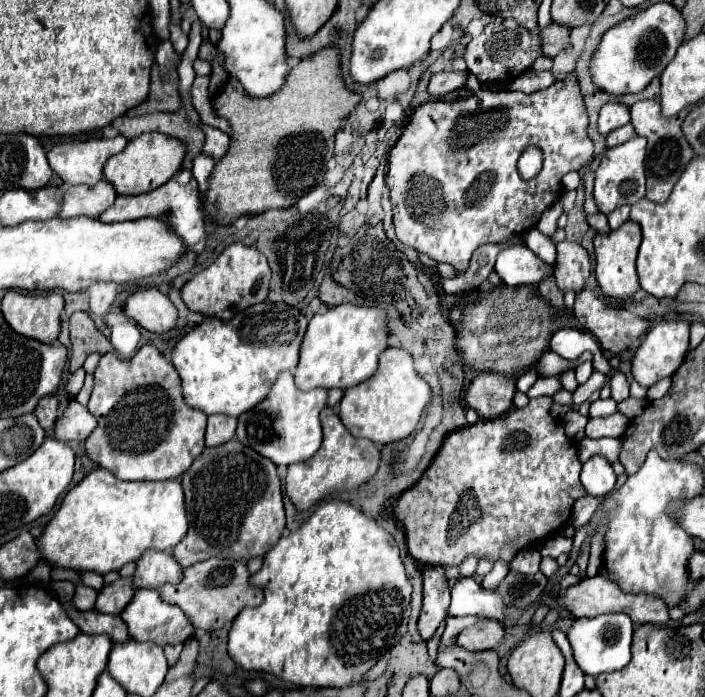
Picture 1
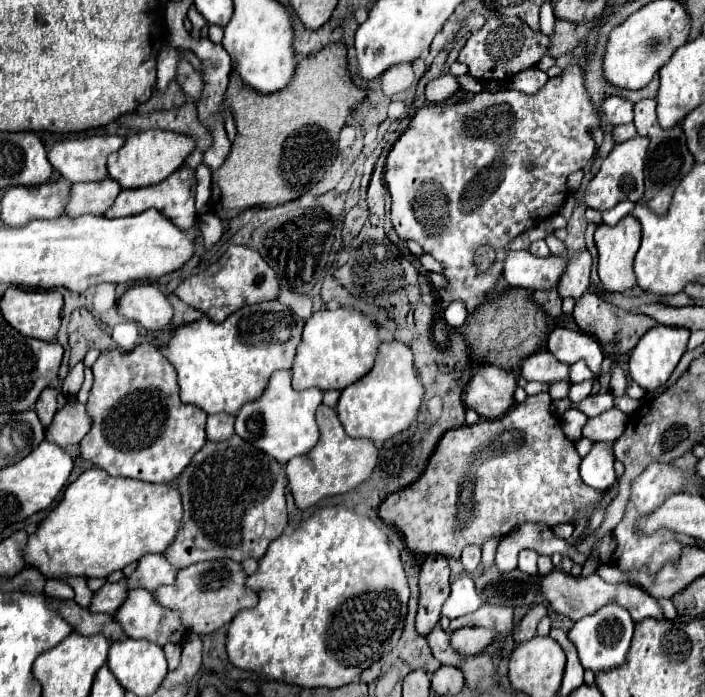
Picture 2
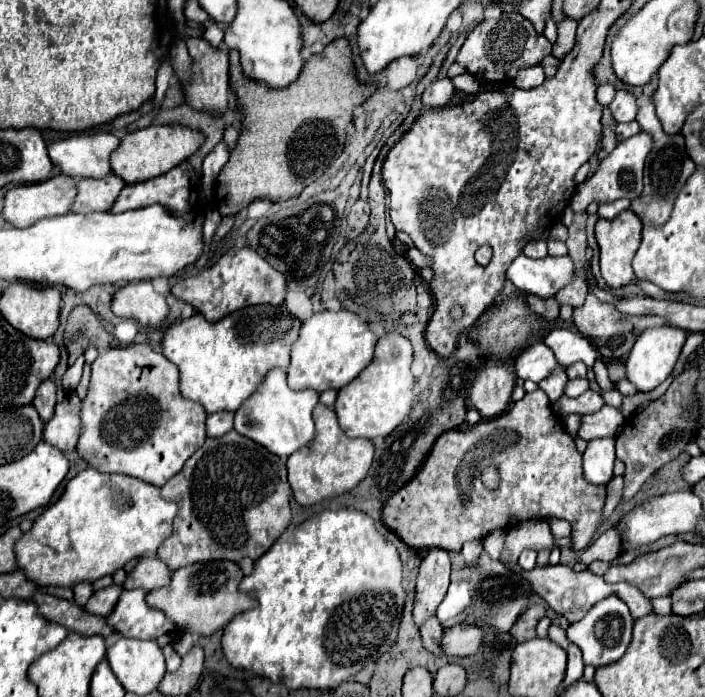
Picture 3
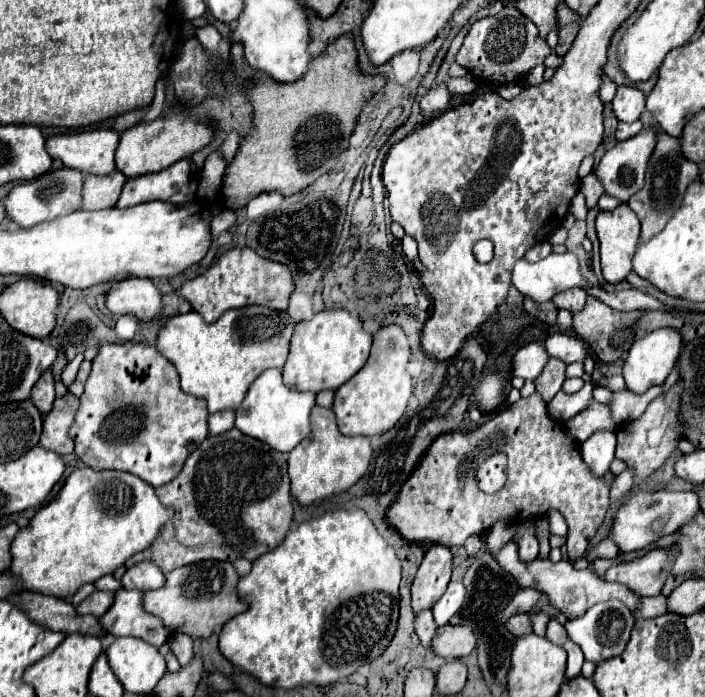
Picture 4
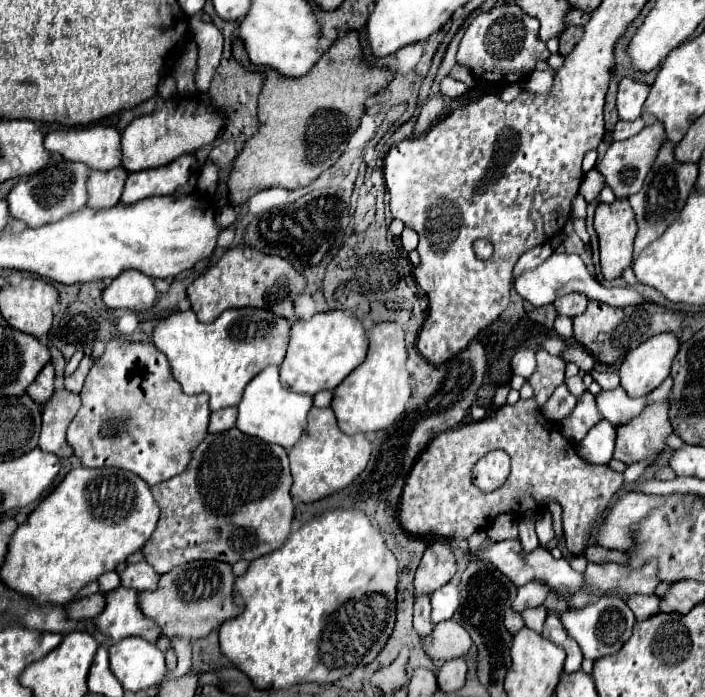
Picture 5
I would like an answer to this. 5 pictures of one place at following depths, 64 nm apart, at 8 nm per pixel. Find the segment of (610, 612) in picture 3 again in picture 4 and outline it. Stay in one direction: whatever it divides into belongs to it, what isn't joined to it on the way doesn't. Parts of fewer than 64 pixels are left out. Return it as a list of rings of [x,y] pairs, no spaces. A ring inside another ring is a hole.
[[[606,600],[606,602],[598,602],[594,604],[582,618],[576,618],[576,620],[568,620],[566,622],[566,632],[568,632],[568,638],[572,642],[576,642],[582,652],[584,652],[584,658],[588,662],[602,662],[602,660],[608,660],[608,658],[614,658],[614,656],[620,656],[630,640],[630,630],[634,626],[634,616],[632,612],[628,612],[628,608],[620,602],[620,600]]]

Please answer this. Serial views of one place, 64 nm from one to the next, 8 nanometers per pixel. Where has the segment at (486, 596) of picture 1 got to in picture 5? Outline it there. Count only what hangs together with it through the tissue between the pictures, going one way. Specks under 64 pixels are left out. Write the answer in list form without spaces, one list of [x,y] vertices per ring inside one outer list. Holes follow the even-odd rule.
[[[450,582],[444,588],[440,588],[440,592],[432,594],[432,622],[438,624],[450,620],[458,606],[460,606],[460,586]]]

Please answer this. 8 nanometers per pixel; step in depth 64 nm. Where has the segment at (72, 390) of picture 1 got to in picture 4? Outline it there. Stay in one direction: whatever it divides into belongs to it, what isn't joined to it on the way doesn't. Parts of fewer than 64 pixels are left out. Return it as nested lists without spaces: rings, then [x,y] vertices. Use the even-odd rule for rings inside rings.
[[[78,354],[72,362],[68,362],[68,366],[64,368],[64,372],[62,372],[62,382],[64,382],[64,386],[68,388],[74,380],[76,380],[76,376],[78,376],[78,368],[80,368],[80,364],[82,364],[82,354]]]

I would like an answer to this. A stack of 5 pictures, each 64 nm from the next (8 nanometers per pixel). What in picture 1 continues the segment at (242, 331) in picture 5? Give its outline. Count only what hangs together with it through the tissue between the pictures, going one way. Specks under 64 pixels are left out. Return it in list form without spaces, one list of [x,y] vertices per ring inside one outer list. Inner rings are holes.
[[[260,302],[232,320],[206,318],[190,330],[172,352],[172,364],[182,378],[182,392],[188,406],[204,414],[226,414],[238,418],[260,404],[272,390],[280,372],[294,372],[308,318],[300,308],[288,304]]]

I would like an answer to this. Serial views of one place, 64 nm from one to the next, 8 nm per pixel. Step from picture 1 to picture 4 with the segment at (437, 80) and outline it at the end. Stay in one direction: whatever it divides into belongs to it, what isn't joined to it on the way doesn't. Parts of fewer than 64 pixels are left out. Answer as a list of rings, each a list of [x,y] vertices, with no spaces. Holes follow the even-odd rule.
[[[436,84],[432,86],[420,100],[420,108],[422,108],[422,114],[424,114],[424,120],[430,120],[432,116],[440,114],[442,110],[446,110],[450,102],[450,92],[448,92],[448,86],[446,84]]]

